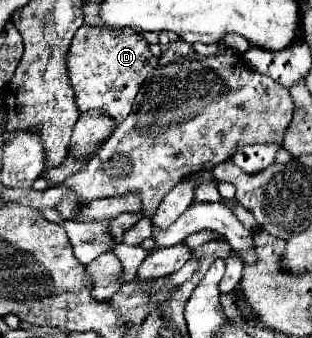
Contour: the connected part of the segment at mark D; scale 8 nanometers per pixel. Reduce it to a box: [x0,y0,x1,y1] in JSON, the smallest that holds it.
[68,25,158,123]

